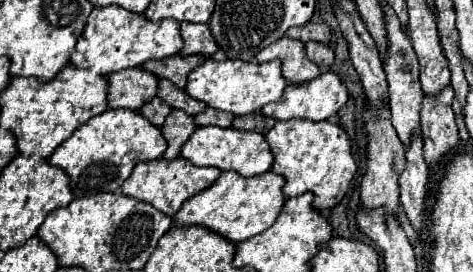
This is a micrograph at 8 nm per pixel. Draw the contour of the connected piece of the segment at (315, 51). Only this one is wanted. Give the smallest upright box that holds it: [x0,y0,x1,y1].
[306,43,334,69]

